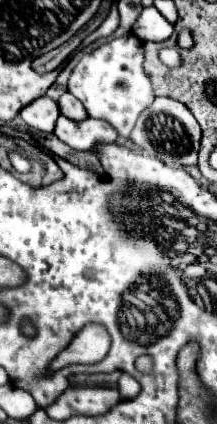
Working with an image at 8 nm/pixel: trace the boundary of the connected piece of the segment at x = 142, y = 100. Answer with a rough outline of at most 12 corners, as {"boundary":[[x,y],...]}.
{"boundary":[[143,42],[85,54],[67,90],[129,138],[155,100]]}

